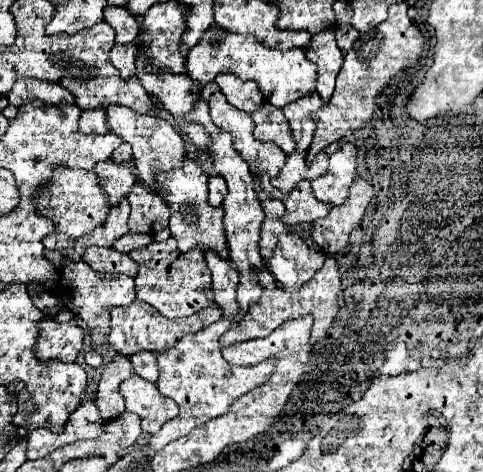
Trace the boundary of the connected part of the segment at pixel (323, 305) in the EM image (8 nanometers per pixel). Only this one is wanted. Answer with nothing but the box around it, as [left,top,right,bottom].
[222,258,342,346]

